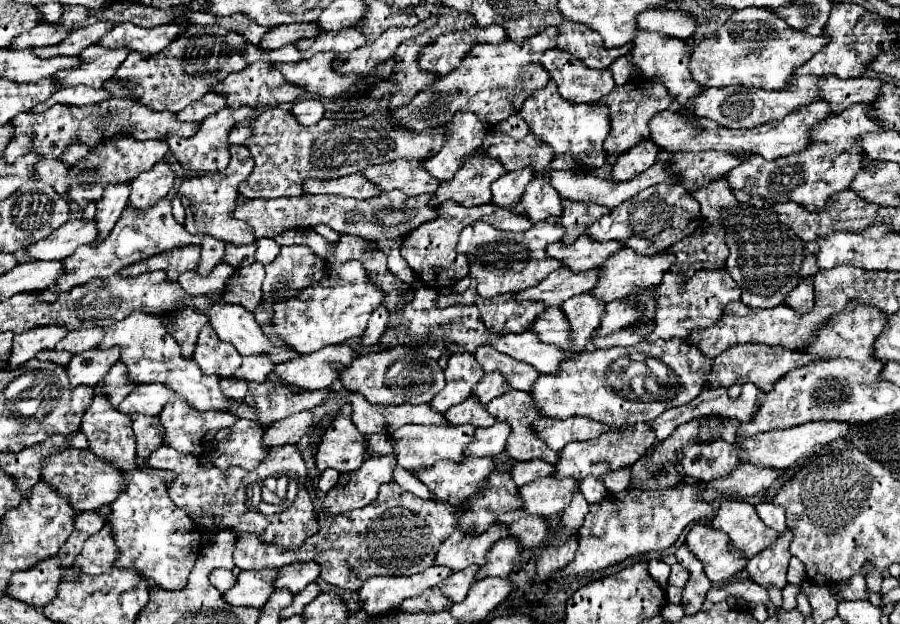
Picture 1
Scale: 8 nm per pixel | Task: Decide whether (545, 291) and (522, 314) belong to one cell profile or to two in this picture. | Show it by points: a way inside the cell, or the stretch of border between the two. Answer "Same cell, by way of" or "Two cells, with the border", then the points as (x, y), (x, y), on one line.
Two cells, with the border (516, 294), (517, 301), (520, 301), (522, 303), (540, 301), (544, 302), (545, 305), (550, 306)

